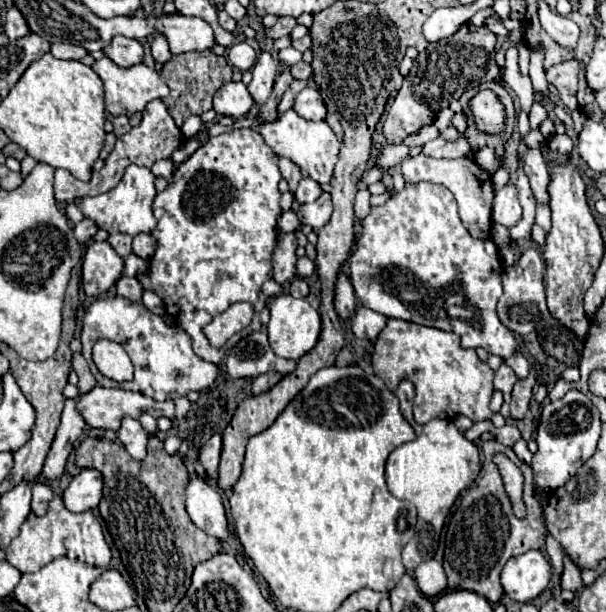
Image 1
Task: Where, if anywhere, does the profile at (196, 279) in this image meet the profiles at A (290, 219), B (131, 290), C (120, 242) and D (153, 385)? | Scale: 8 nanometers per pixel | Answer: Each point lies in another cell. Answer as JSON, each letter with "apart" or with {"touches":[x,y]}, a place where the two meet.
{"A":{"touches":[276,222]},"B":{"touches":[140,282]},"C":"apart","D":{"touches":[192,346]}}

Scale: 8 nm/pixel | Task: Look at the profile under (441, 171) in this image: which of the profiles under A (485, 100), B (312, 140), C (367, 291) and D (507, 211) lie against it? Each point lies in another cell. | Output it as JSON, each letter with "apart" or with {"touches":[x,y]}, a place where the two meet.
{"A":"apart","B":"apart","C":{"touches":[456,207]},"D":{"touches":[492,207]}}

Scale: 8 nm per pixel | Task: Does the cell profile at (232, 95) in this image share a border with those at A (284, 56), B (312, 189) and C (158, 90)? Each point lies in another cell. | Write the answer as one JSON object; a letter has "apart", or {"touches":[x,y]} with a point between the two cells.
{"A":"apart","B":"apart","C":"apart"}

